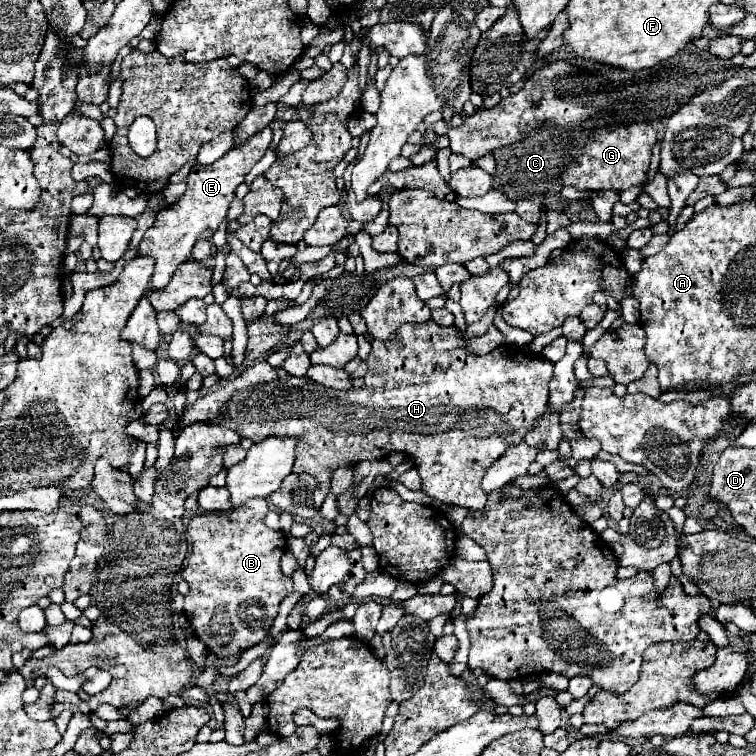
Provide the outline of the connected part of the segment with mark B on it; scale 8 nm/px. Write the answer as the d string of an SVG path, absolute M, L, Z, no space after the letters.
M255 498L231 512L201 514L189 522L187 538L191 538L191 556L187 556L181 572L183 580L191 588L185 596L185 616L189 618L191 628L195 628L197 638L207 646L209 654L215 654L217 658L239 658L241 652L259 644L271 630L281 600L293 592L293 580L279 568L279 560L287 550L285 534L265 526L263 518L267 512L267 500Z

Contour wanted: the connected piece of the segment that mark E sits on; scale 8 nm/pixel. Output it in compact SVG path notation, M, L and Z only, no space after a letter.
M263 128L255 136L251 136L247 142L231 148L225 156L221 156L217 162L209 166L197 164L189 178L187 178L187 192L181 196L179 202L171 204L169 210L161 210L155 224L145 232L143 242L139 244L141 256L151 256L157 260L155 274L151 278L151 288L163 288L169 284L171 276L179 268L179 264L187 262L191 258L191 250L199 238L211 238L213 232L219 228L219 224L225 220L229 204L235 198L235 190L239 184L245 182L245 176L255 166L257 160L263 158L271 144L271 128Z

